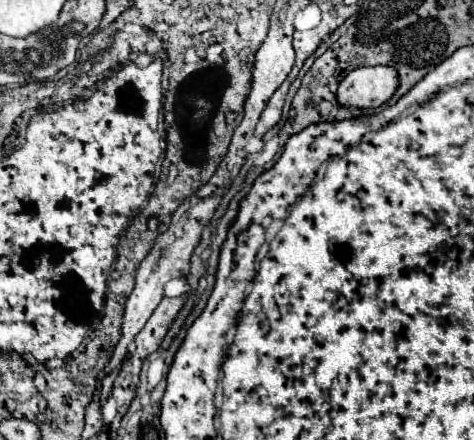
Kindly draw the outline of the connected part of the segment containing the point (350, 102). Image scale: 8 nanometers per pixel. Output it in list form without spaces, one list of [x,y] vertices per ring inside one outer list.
[[[374,66],[352,70],[336,90],[336,100],[346,108],[378,108],[398,88],[398,74],[394,68]]]

